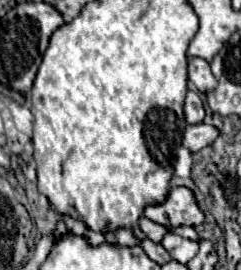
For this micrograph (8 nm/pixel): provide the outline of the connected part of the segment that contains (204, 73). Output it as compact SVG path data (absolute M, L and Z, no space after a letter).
M191 58L189 62L189 82L199 92L209 92L217 86L217 80L209 68L209 62L203 58Z

